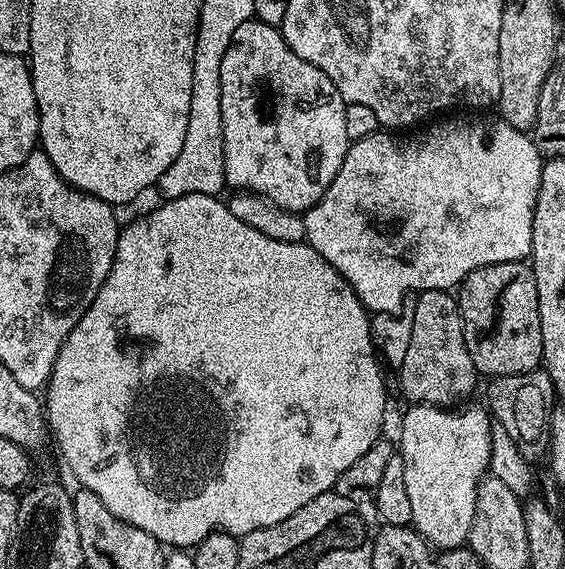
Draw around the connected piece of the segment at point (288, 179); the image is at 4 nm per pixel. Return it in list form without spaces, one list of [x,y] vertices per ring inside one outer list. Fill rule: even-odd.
[[[255,17],[242,21],[242,25],[238,25],[238,29],[230,41],[230,49],[226,49],[226,53],[222,57],[220,80],[222,81],[222,137],[224,138],[225,184],[229,188],[236,187],[232,189],[251,191],[253,195],[265,195],[270,201],[274,201],[274,205],[278,205],[287,211],[303,213],[311,209],[323,197],[326,189],[330,189],[330,181],[334,181],[334,177],[338,173],[338,169],[342,165],[350,146],[350,140],[346,137],[346,117],[344,116],[346,104],[344,98],[338,93],[334,81],[330,81],[330,77],[326,77],[326,73],[322,73],[322,69],[302,61],[302,57],[298,57],[298,53],[294,53],[294,49],[290,49],[290,45],[277,28],[268,23],[263,23],[261,19]]]

